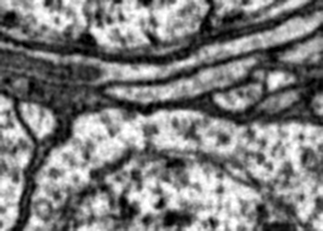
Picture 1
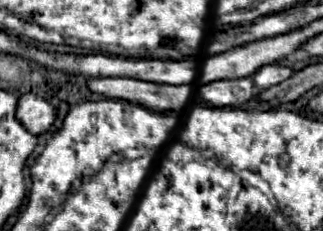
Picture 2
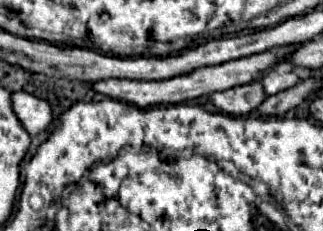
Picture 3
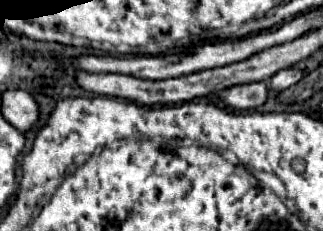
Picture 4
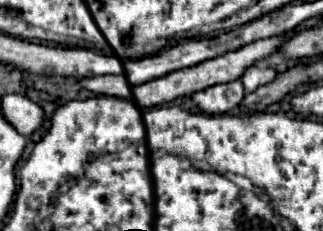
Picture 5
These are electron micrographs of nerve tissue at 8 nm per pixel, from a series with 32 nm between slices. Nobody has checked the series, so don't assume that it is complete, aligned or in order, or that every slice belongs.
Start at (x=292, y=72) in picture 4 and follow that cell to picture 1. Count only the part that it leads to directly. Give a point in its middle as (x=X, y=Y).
(x=278, y=80)

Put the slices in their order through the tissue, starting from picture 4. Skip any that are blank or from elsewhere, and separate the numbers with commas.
4, 2, 5, 3, 1

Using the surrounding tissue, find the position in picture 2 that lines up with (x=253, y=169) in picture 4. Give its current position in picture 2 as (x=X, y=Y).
(x=236, y=164)

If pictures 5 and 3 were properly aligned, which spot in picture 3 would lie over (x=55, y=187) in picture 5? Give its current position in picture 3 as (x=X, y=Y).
(x=57, y=186)

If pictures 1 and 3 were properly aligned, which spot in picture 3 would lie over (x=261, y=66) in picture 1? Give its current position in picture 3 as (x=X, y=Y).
(x=259, y=68)

